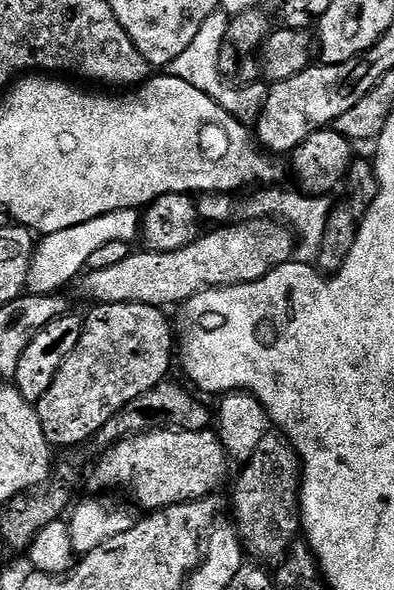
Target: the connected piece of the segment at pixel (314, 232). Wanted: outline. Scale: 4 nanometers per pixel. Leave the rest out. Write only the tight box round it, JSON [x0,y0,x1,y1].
[196,188,333,263]

